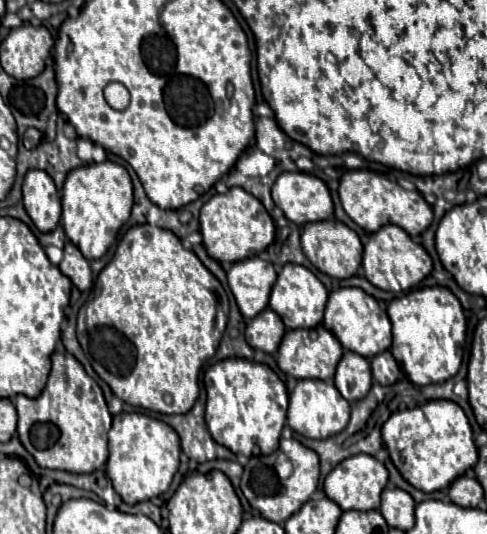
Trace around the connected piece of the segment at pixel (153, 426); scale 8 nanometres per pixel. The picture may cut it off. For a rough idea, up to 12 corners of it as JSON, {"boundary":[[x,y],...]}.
{"boundary":[[113,416],[107,476],[125,504],[161,496],[181,446],[165,422]]}

